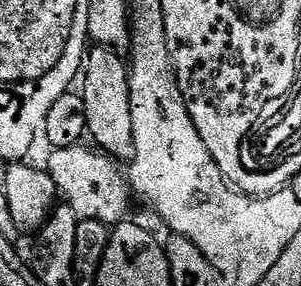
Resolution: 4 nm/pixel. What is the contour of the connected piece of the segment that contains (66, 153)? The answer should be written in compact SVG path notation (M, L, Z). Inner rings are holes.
M80 143L66 149L53 149L47 172L56 183L64 204L71 206L78 218L95 219L112 227L118 221L126 220L128 214L125 212L129 209L129 189L125 186L125 177L117 170L118 162L114 158L84 147Z

